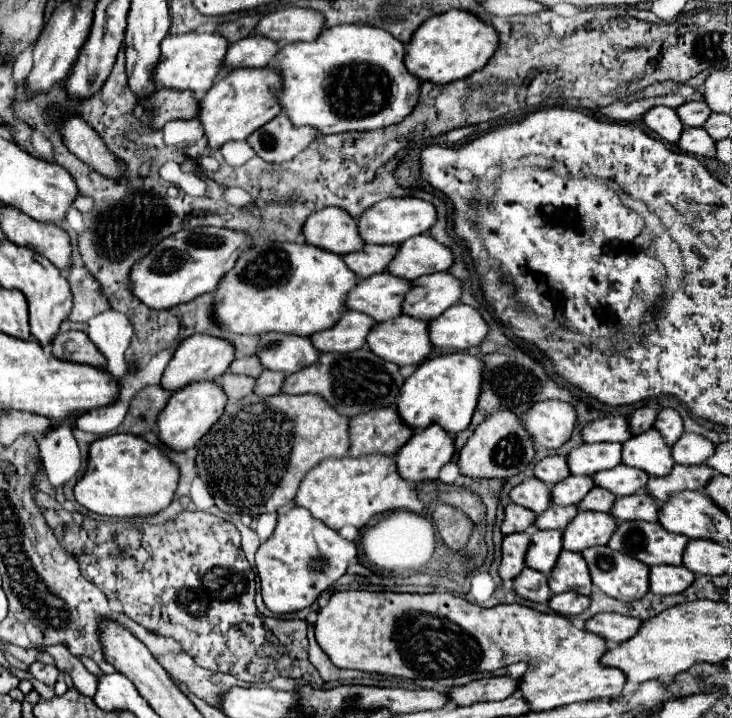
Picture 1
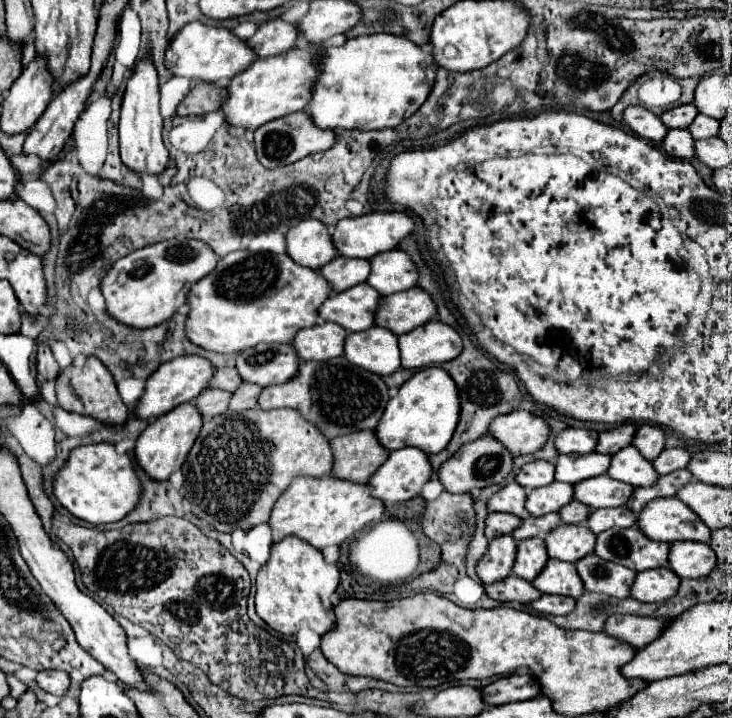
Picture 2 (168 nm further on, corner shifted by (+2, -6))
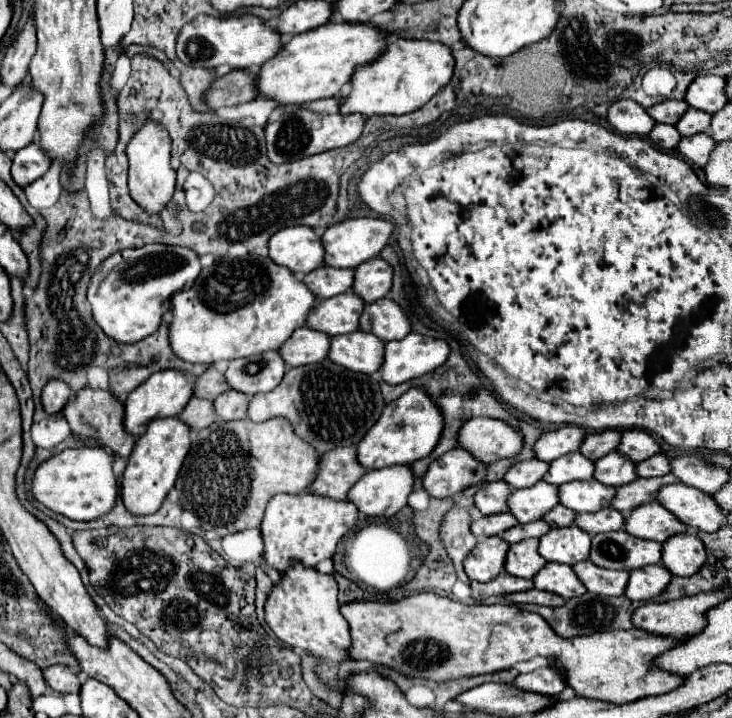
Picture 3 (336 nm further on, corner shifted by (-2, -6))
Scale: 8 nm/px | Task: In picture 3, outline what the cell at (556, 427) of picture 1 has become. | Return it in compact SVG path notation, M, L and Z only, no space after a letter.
M470 418L464 422L462 430L458 432L458 446L468 450L478 462L482 464L492 464L496 458L510 458L516 456L522 448L522 436L510 428L508 424L504 424L502 420L494 420L494 418Z

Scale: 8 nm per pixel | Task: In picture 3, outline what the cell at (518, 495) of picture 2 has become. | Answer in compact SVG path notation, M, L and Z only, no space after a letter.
M486 482L484 486L480 486L474 494L474 504L476 508L484 514L500 514L500 512L508 512L508 504L506 498L510 496L514 488L510 488L506 482Z

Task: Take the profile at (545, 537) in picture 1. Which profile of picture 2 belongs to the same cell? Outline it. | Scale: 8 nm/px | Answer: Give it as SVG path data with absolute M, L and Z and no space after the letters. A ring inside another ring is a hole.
M528 538L518 542L518 554L514 564L514 574L520 578L528 578L530 582L542 572L548 562L544 538ZM532 572L532 574L526 574Z

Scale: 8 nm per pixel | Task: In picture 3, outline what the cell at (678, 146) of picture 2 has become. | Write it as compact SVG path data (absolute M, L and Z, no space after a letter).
M654 124L654 130L650 130L650 140L656 148L672 152L676 148L676 144L680 142L680 134L674 126L670 124Z

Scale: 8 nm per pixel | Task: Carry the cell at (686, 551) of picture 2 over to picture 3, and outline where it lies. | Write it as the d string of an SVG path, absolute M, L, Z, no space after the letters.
M688 532L670 536L662 544L662 564L674 576L692 576L706 562L706 550L698 536Z

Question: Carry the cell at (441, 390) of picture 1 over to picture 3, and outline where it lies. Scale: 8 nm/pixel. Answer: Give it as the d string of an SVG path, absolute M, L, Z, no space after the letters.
M410 388L406 394L402 394L398 400L384 408L378 422L366 432L366 438L358 442L356 460L366 470L380 470L396 464L408 466L430 454L430 450L438 444L442 426L442 414L434 400L424 390Z

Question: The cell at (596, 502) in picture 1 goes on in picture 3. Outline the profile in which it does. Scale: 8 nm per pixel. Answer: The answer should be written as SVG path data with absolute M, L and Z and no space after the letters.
M554 506L548 514L544 514L542 516L542 520L546 522L546 524L550 524L550 526L560 526L560 528L564 528L564 526L572 526L574 524L574 512L570 510L570 508L564 508L564 506Z

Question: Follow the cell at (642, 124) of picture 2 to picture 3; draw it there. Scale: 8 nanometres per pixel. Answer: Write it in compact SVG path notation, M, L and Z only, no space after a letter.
M616 100L608 108L608 124L618 134L648 136L654 126L654 120L634 100Z

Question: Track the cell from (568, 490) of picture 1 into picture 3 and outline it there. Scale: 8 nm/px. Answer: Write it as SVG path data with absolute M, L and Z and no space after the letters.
M542 480L530 488L514 490L508 498L508 512L520 524L528 524L540 520L556 504L558 504L558 486L550 486L548 482Z

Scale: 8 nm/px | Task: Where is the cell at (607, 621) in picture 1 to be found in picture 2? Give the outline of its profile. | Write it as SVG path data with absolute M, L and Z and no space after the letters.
M614 614L606 620L604 632L638 650L650 644L654 638L658 638L664 626L666 626L666 620L660 620L660 618Z

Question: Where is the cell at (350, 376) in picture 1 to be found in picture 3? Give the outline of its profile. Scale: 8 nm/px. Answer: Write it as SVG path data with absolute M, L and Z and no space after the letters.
M322 360L310 366L290 368L274 390L254 394L248 404L248 418L252 422L284 418L290 422L298 438L310 444L318 454L326 454L338 446L358 444L380 418L384 406L376 376L350 372L330 360Z

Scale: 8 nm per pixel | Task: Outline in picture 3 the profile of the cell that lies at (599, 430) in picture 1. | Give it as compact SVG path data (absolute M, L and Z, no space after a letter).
M564 426L558 430L544 432L538 442L534 444L534 458L552 462L568 452L576 452L584 440L584 430L578 426Z

